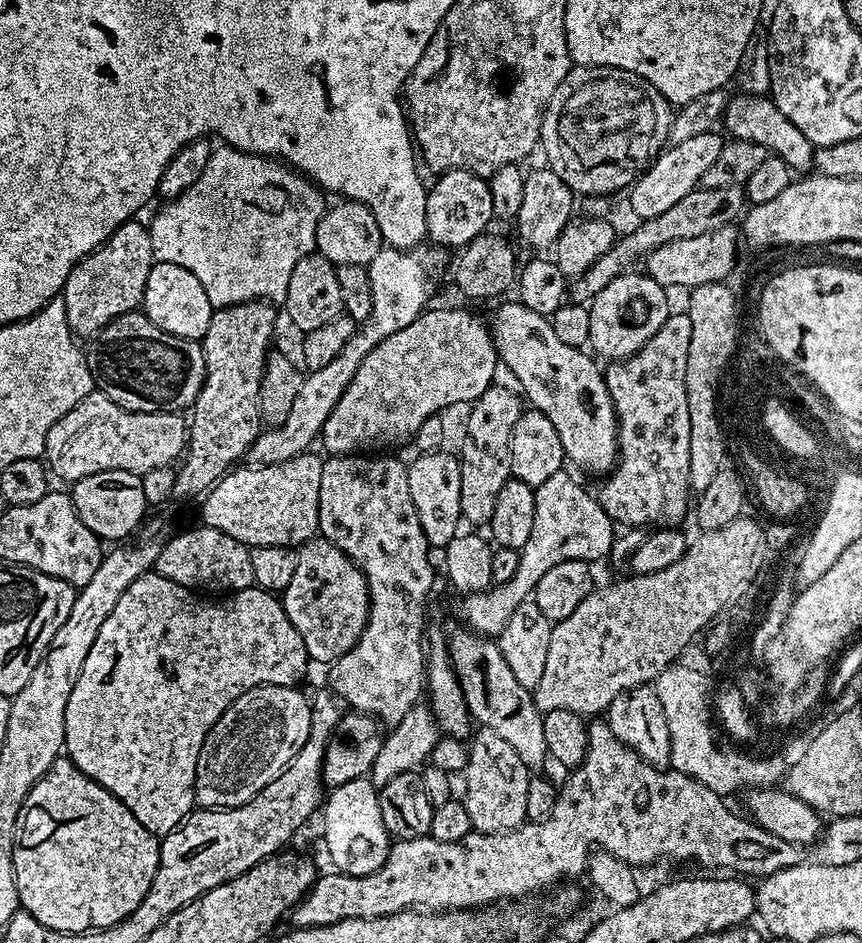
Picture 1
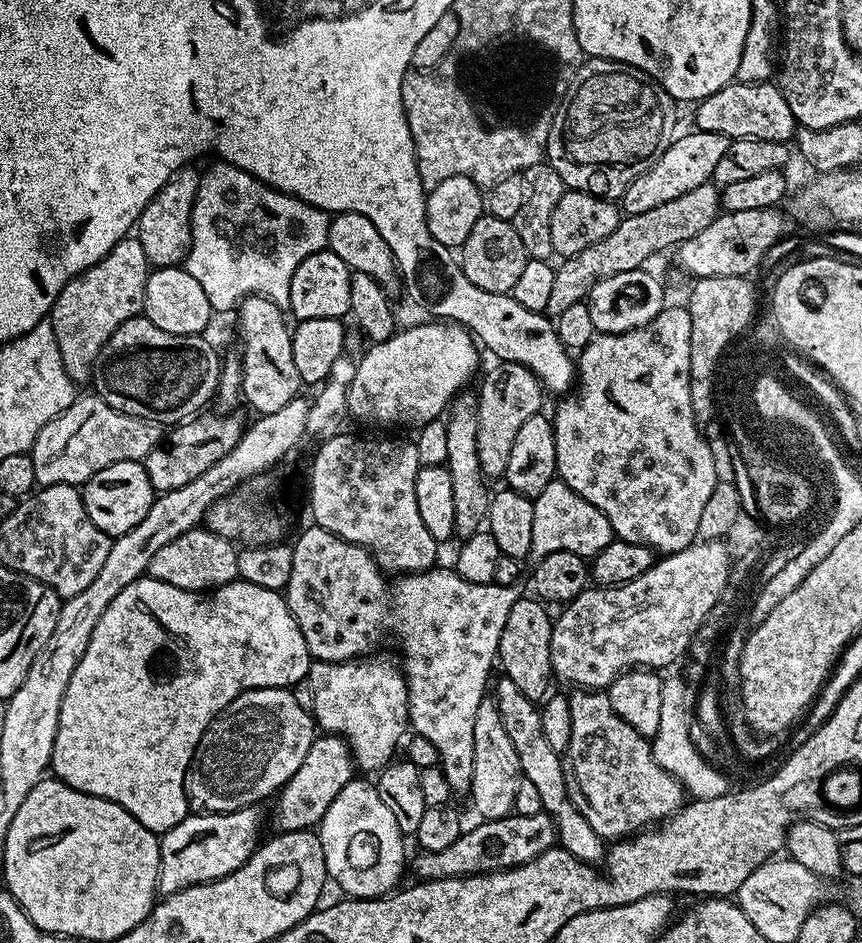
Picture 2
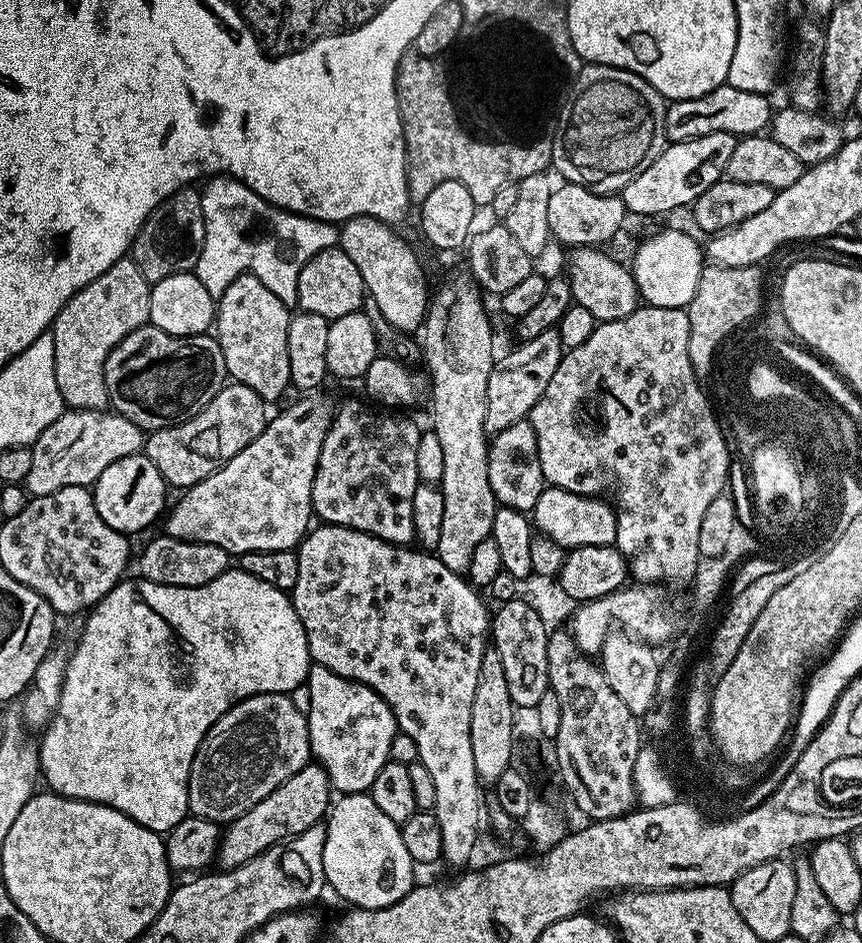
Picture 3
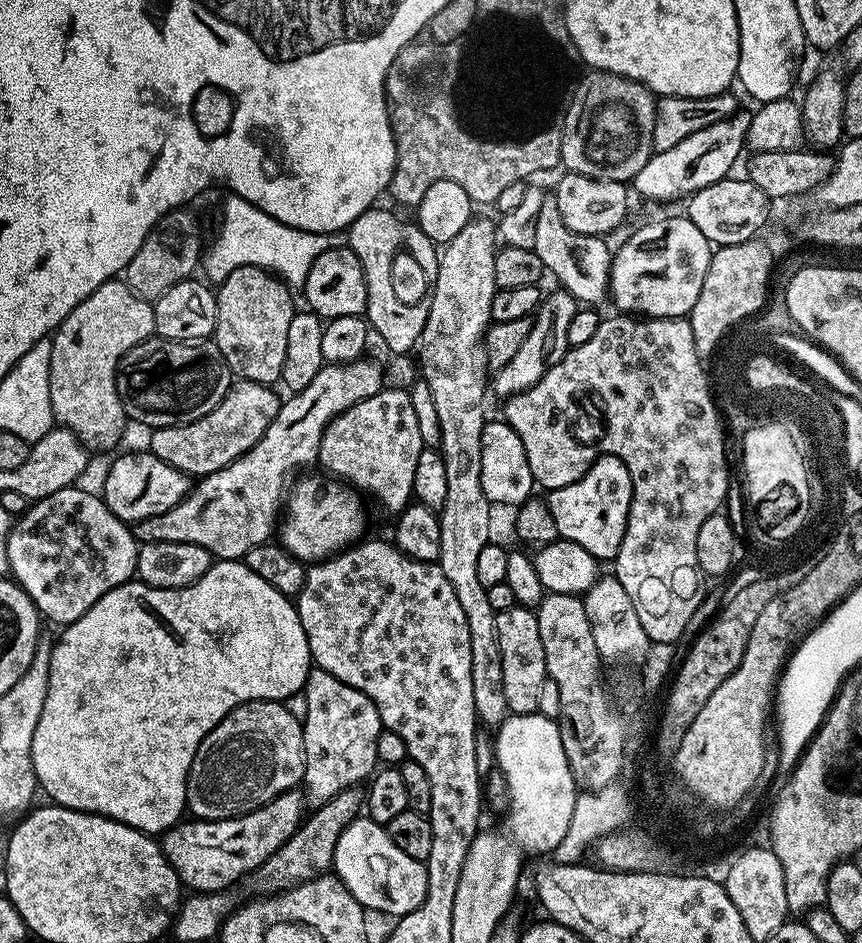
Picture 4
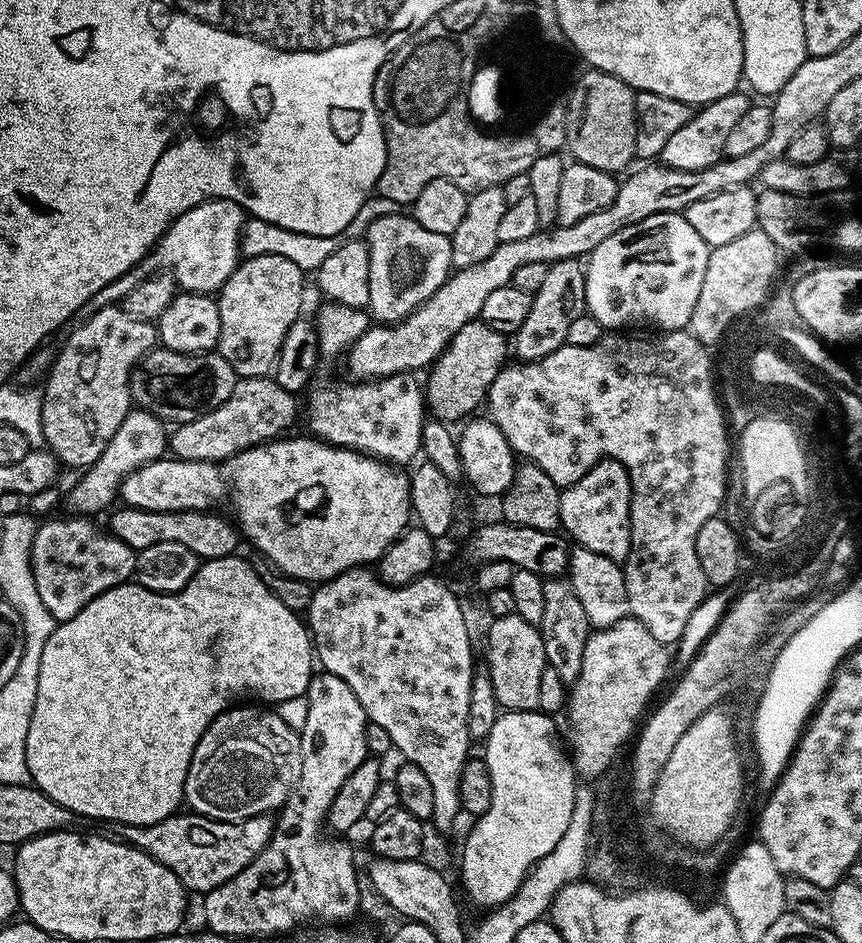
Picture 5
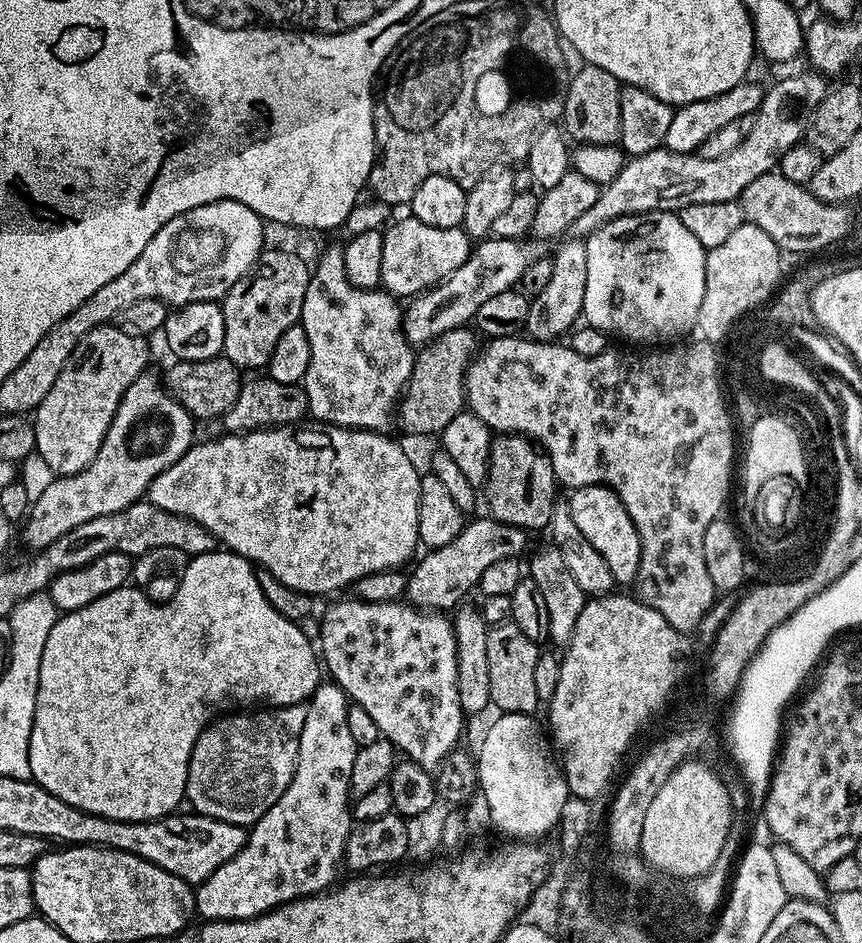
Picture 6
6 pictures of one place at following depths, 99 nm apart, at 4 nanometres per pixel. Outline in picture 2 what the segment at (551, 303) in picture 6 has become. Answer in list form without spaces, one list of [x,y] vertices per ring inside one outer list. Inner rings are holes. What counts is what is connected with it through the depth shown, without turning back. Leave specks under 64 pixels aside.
[[[509,360],[493,365],[480,384],[480,397],[474,400],[478,422],[478,466],[485,478],[503,477],[510,449],[514,447],[514,438],[518,438],[518,430],[522,430],[526,418],[537,415],[543,409],[540,407],[546,397],[539,378],[526,366]]]

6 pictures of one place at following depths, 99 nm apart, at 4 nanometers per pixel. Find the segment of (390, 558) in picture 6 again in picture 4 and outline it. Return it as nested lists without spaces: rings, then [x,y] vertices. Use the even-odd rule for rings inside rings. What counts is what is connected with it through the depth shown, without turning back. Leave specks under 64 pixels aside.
[[[144,450],[144,452],[128,452],[109,466],[108,473],[104,476],[102,499],[104,505],[118,519],[135,522],[170,510],[183,496],[188,495],[189,491],[189,477],[174,470],[174,466],[162,462],[162,458],[158,458],[152,451]],[[308,476],[305,480],[297,479],[291,485],[290,495],[282,508],[282,519],[278,524],[279,543],[291,556],[297,556],[305,562],[327,560],[337,552],[352,547],[365,535],[365,501],[361,493],[332,478],[328,478],[324,484],[325,477],[320,476]]]

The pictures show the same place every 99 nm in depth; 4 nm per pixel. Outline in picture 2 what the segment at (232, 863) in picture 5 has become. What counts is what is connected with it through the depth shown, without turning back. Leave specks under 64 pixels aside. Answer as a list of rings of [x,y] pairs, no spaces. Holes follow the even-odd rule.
[[[317,735],[312,741],[310,750],[306,750],[306,758],[302,758],[302,766],[294,770],[294,774],[275,797],[276,813],[273,814],[272,820],[277,824],[277,829],[280,832],[315,829],[334,798],[353,778],[354,765],[348,743],[341,736]]]

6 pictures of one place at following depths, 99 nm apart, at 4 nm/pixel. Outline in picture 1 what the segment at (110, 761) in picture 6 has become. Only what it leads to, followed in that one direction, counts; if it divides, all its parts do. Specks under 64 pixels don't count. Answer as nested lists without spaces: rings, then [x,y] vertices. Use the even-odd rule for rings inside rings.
[[[149,571],[139,576],[131,586],[118,598],[118,606],[110,610],[110,618],[102,622],[102,630],[98,630],[98,638],[94,638],[94,646],[90,646],[90,654],[86,654],[86,662],[82,662],[82,674],[78,674],[78,682],[74,682],[74,690],[70,690],[70,702],[66,702],[66,718],[64,719],[64,752],[82,774],[89,776],[107,790],[114,793],[128,807],[130,814],[142,822],[147,832],[167,834],[173,832],[184,823],[194,808],[194,789],[196,786],[196,767],[198,754],[206,734],[222,718],[222,714],[242,694],[260,684],[277,684],[278,686],[296,686],[301,682],[304,671],[310,667],[308,651],[302,642],[302,634],[294,630],[290,618],[286,614],[283,603],[273,593],[255,586],[244,588],[241,592],[233,592],[221,604],[212,600],[203,600],[191,588],[178,586],[178,582],[170,582],[170,578],[162,578],[156,571]]]

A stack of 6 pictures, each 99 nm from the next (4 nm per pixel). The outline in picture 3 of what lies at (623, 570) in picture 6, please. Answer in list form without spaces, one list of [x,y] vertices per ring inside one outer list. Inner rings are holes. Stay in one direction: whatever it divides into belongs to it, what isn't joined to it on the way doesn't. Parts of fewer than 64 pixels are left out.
[[[545,487],[530,513],[537,533],[549,536],[566,550],[582,546],[615,545],[618,535],[618,512],[607,499],[600,496],[583,496],[570,490]]]

